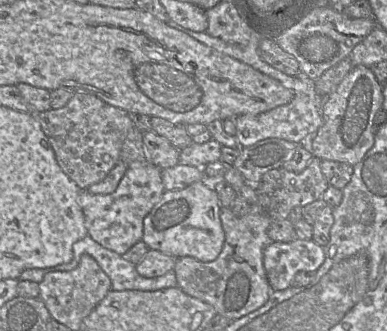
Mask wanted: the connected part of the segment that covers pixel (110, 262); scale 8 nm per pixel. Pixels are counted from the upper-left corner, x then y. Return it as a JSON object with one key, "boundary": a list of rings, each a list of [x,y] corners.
{"boundary":[[[89,235],[75,242],[72,246],[72,250],[73,250],[73,258],[70,262],[63,263],[55,267],[26,269],[20,275],[18,280],[19,281],[28,280],[28,281],[33,281],[39,284],[47,273],[57,272],[57,271],[71,271],[75,269],[79,264],[81,256],[83,254],[89,254],[97,261],[101,269],[109,276],[111,280],[111,290],[114,290],[114,291],[125,291],[125,290],[157,291],[160,289],[166,289],[166,288],[178,286],[177,278],[176,278],[176,274],[174,270],[169,271],[166,274],[159,276],[159,277],[145,278],[137,272],[136,265],[125,260],[122,257],[122,255],[118,255],[114,251],[104,248],[99,243],[94,241]]]}

